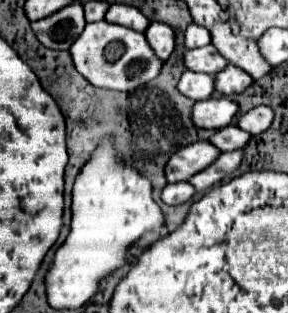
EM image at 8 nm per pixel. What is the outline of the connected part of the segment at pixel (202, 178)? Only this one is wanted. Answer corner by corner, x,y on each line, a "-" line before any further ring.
233,150
233,152
223,152
211,166
207,166
205,170
201,170
199,174
195,174
189,182
195,186
197,192
207,192
213,184
229,178
243,160
245,152
243,150

